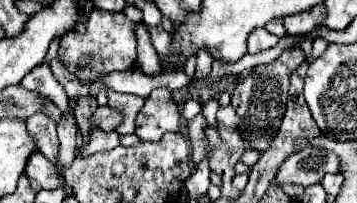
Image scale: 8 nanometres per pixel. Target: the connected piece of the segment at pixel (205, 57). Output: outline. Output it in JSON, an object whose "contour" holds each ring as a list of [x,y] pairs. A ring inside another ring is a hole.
{"contour":[[[199,50],[197,52],[197,70],[195,70],[195,76],[197,78],[207,78],[209,70],[211,70],[211,62],[213,62],[213,56],[207,50]]]}

